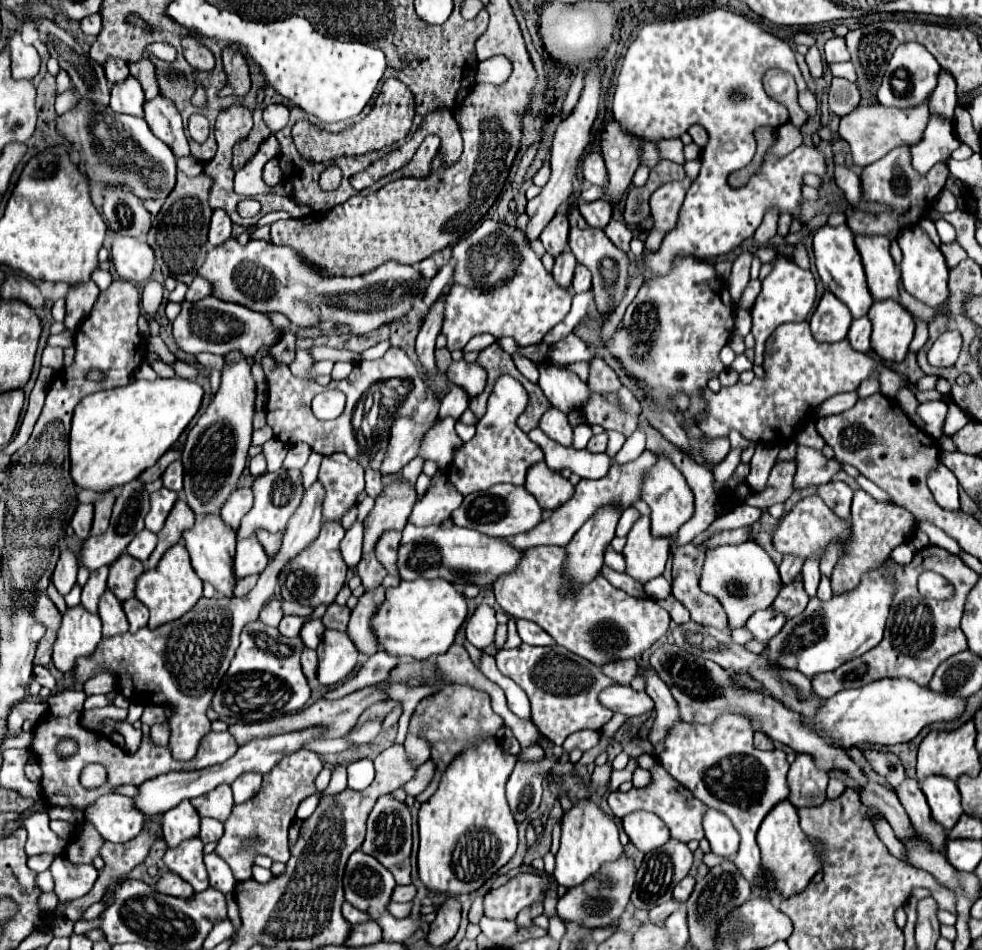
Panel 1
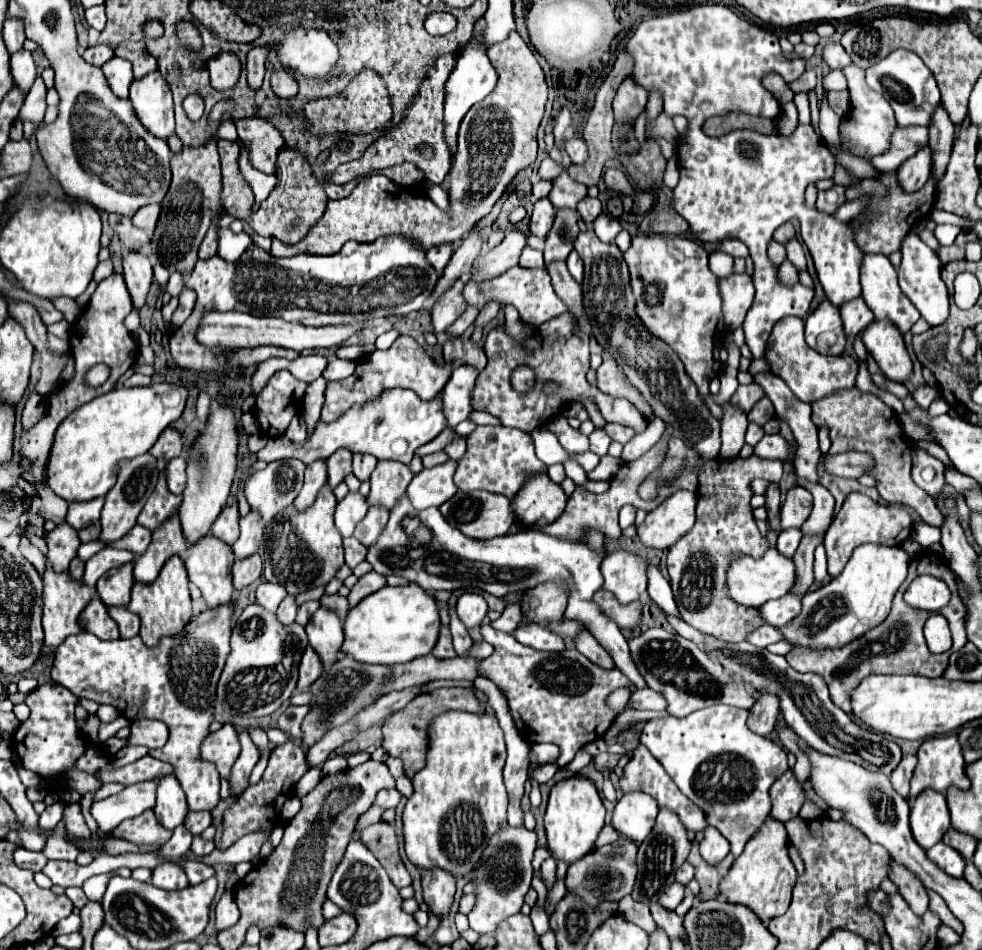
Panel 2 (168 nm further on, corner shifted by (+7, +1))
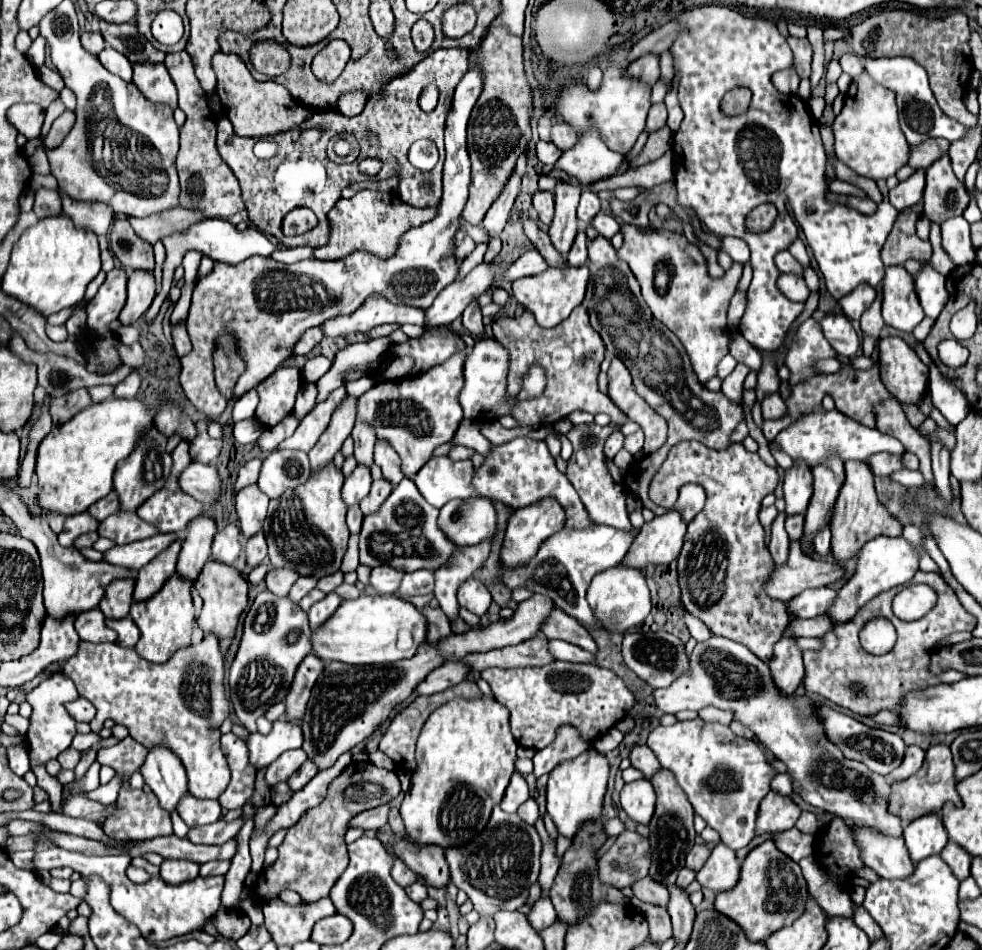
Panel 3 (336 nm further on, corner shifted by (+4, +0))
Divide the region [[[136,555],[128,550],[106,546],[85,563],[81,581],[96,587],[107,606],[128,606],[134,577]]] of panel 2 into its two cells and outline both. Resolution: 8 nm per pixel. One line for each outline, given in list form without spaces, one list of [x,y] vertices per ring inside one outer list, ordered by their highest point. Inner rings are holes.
[[[106,546],[98,554],[94,554],[91,559],[87,560],[81,581],[83,581],[83,584],[94,588],[98,580],[107,571],[123,566],[126,562],[131,562],[135,559],[136,555],[131,551]]]
[[[134,561],[111,569],[98,580],[96,593],[107,606],[128,606],[134,577]]]

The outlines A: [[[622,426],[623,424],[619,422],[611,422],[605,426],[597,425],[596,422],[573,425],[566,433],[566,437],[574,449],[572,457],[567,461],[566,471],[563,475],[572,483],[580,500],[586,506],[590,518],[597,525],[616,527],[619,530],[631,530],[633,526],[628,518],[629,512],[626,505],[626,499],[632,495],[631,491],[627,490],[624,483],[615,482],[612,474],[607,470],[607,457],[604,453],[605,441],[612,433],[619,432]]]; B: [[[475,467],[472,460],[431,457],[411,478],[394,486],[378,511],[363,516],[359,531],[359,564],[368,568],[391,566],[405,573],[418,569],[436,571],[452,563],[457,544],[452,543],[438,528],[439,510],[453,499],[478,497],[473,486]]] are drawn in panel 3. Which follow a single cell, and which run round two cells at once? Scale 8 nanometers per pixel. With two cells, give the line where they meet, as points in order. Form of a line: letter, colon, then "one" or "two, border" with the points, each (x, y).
A: one
B: two, border (411, 478), (417, 490), (439, 509)

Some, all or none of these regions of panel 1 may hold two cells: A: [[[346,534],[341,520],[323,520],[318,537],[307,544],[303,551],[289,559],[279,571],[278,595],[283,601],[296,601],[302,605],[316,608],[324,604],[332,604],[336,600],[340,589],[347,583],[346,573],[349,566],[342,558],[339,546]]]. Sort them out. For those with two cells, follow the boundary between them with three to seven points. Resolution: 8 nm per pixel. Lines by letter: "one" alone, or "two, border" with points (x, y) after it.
A: one

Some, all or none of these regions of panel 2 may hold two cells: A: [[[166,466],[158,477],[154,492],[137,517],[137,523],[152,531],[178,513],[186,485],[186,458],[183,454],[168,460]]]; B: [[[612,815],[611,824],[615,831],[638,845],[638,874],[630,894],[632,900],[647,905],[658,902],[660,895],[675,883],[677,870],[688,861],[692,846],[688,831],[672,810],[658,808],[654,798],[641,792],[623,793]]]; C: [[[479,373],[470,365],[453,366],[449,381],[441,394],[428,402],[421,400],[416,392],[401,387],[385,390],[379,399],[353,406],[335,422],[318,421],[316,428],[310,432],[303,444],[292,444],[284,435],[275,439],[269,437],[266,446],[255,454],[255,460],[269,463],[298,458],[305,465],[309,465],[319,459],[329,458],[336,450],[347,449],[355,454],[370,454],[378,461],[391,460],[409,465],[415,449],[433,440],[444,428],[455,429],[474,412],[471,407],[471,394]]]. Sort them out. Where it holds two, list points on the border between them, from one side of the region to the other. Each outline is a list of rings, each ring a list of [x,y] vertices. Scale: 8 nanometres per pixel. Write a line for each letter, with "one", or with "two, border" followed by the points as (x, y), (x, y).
A: two, border (163, 474), (168, 489), (172, 493), (181, 495)
B: two, border (659, 808), (652, 829), (639, 845)
C: two, border (440, 394), (441, 410), (446, 419), (447, 426)

